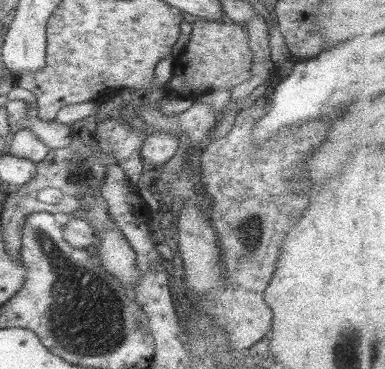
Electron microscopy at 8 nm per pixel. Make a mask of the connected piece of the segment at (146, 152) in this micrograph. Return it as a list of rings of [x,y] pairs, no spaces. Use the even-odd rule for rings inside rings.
[[[163,131],[148,132],[143,138],[143,144],[139,148],[140,158],[148,167],[165,164],[179,146],[179,141]]]

